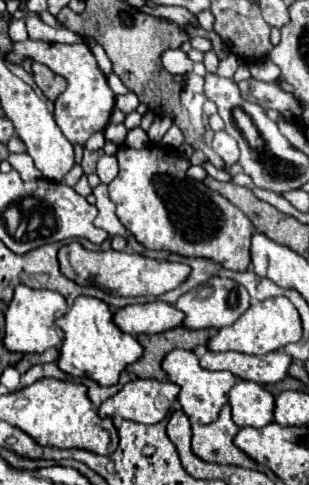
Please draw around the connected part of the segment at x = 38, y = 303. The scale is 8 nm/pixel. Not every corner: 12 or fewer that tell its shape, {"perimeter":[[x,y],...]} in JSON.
{"perimeter":[[15,288],[5,312],[9,352],[59,346],[67,312],[53,290]]}

